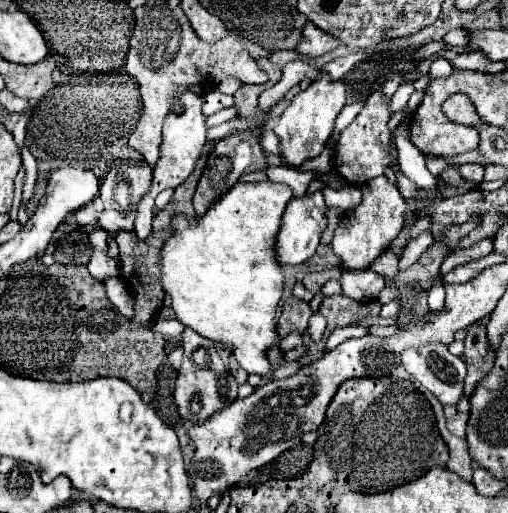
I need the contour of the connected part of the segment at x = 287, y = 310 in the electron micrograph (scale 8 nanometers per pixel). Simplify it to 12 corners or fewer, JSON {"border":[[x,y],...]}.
{"border":[[287,298],[279,332],[305,332],[313,310],[307,302]]}

